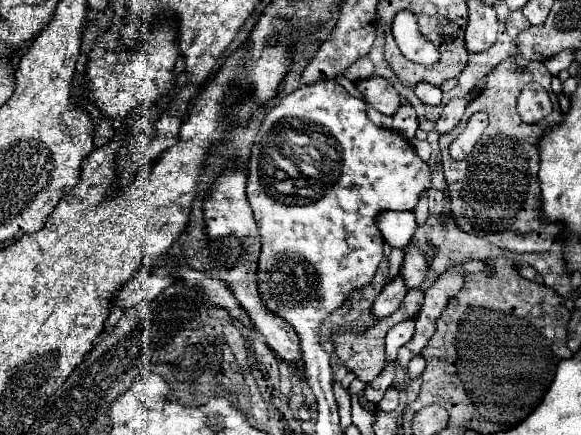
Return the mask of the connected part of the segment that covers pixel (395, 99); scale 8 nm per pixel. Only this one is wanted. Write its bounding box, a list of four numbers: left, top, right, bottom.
[355,77,401,115]

